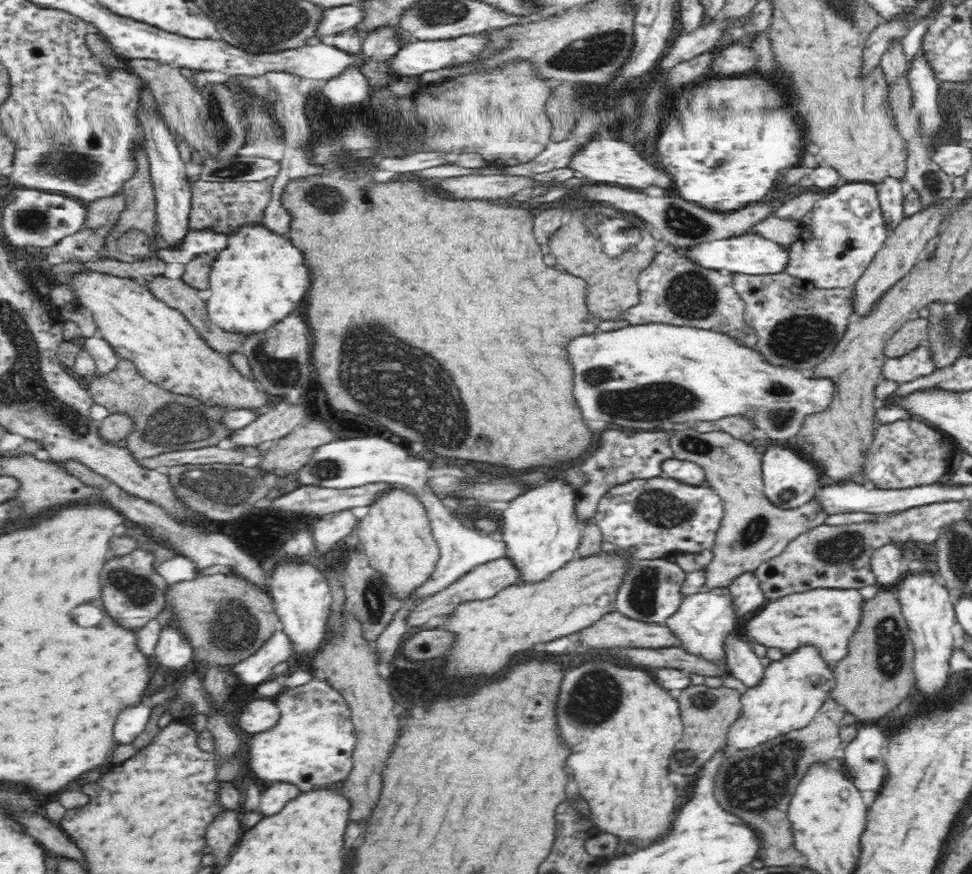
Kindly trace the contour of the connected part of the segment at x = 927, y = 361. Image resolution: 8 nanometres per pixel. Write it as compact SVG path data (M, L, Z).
M927 343L904 356L887 358L883 364L881 378L894 381L899 385L933 373L934 361L926 345Z

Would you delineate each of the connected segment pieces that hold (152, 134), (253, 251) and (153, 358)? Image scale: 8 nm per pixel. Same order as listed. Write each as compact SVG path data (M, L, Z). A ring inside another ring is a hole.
M144 89L141 94L139 120L143 126L145 138L147 138L147 157L154 185L158 234L164 239L166 247L179 249L186 235L191 231L188 226L192 185L188 182L188 176L191 167L182 161L175 134L169 130L163 119L160 119L160 115L156 111L157 103L154 103L154 100L155 96L151 89Z
M244 225L238 232L227 235L227 247L218 253L209 274L210 296L207 303L209 321L226 332L240 333L248 336L280 324L290 315L301 314L306 288L310 288L308 268L304 264L302 252L288 242L288 237L275 233L262 225Z
M84 272L76 276L72 284L78 292L80 304L92 310L94 320L104 334L104 340L112 345L118 356L131 360L146 380L165 388L170 393L177 393L184 398L194 396L207 405L222 405L227 410L248 409L256 413L256 416L260 416L270 409L266 392L261 390L253 379L238 372L226 356L207 344L179 310L158 300L144 284L140 286L134 279L116 278L98 272Z

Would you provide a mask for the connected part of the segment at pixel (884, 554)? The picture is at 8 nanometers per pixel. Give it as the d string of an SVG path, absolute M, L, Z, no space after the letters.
M893 544L882 545L880 548L877 548L870 555L868 561L870 572L875 574L878 585L892 590L895 590L894 586L899 583L899 578L903 576L903 573L907 572L907 569L912 567L912 562L914 562L912 558L906 556L906 552Z

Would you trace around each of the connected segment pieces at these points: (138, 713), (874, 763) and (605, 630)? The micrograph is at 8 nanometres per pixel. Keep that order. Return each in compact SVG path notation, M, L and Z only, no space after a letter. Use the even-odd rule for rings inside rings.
M144 702L140 706L122 710L114 726L114 738L120 744L132 744L144 732L150 720L150 712L150 706L146 706Z
M858 724L858 736L844 748L843 763L860 792L876 792L882 788L882 776L886 768L882 764L882 746L886 746L886 736L880 728L872 724Z
M616 610L602 616L598 622L588 628L583 628L575 638L577 643L584 644L586 648L666 648L680 647L680 640L670 631L668 626L661 623L639 621Z

